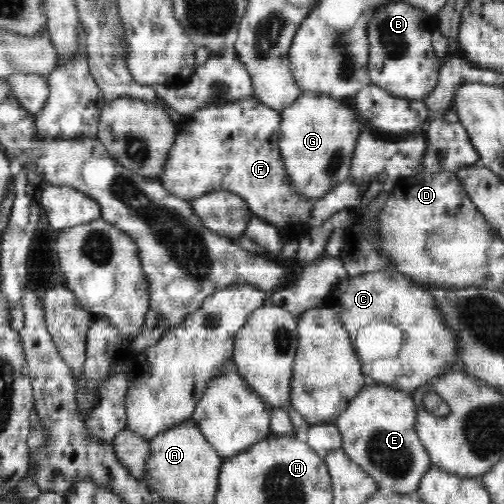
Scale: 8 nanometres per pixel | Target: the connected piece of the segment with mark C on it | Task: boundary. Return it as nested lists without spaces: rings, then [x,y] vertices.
[[[396,270],[382,272],[362,272],[358,276],[346,278],[332,289],[323,306],[331,307],[339,314],[350,338],[358,334],[360,328],[370,326],[374,320],[388,320],[398,326],[404,334],[400,354],[386,362],[363,364],[363,373],[378,385],[390,386],[411,394],[424,383],[430,382],[443,372],[460,368],[458,364],[456,334],[442,321],[440,309],[436,309],[436,298],[421,285]]]

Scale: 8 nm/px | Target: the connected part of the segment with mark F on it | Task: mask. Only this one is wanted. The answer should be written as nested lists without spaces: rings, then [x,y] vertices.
[[[254,98],[202,105],[196,112],[184,116],[158,180],[172,196],[179,196],[182,200],[188,201],[217,189],[237,193],[247,201],[252,215],[275,226],[282,233],[292,229],[294,224],[306,223],[311,217],[313,204],[308,202],[308,199],[300,198],[289,186],[289,178],[285,174],[284,161],[277,142],[280,123],[281,111],[270,108]]]

